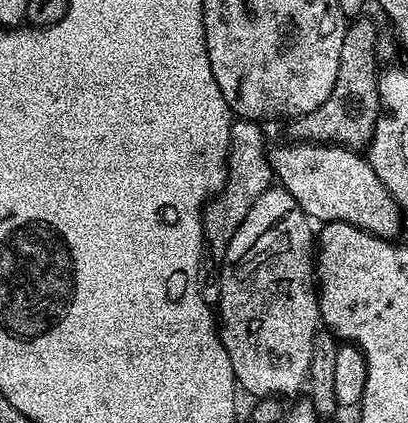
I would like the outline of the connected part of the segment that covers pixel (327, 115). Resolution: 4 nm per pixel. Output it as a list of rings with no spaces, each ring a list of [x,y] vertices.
[[[356,18],[342,38],[342,54],[338,57],[338,78],[330,98],[310,114],[293,119],[288,132],[295,141],[333,144],[353,150],[367,149],[375,132],[376,120],[382,113],[379,90],[381,67],[376,66],[376,24],[372,20]]]

